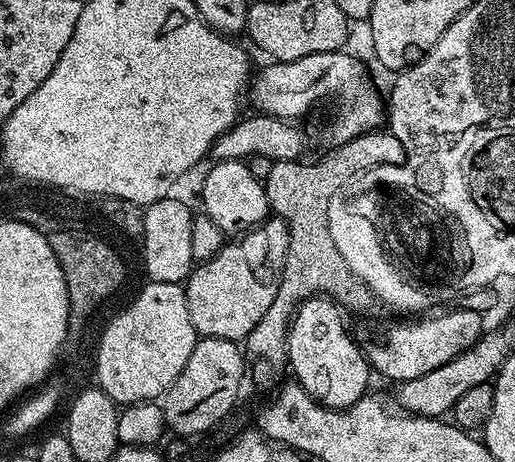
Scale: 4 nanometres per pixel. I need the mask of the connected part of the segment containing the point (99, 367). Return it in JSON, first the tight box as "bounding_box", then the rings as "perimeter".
{"bounding_box":[93,280,197,407],"perimeter":[[[148,280],[146,284],[139,294],[134,294],[128,311],[111,325],[110,332],[103,332],[106,340],[101,340],[103,347],[100,357],[93,361],[93,368],[99,376],[98,388],[102,389],[105,395],[109,395],[119,407],[162,398],[173,379],[181,375],[181,367],[185,367],[189,355],[193,355],[193,347],[197,340],[193,319],[189,319],[186,288],[182,284],[174,285],[152,280]]]}

